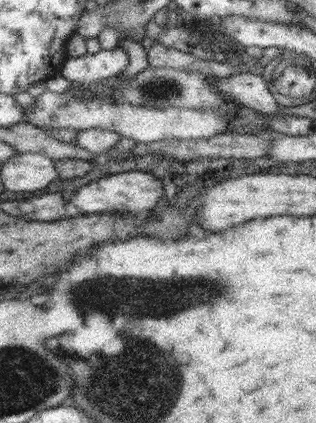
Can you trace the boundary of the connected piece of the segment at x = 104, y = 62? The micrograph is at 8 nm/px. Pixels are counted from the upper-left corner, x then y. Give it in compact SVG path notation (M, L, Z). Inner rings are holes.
M120 47L99 50L79 57L67 57L62 62L59 75L71 83L90 83L117 76L129 62L128 54Z

